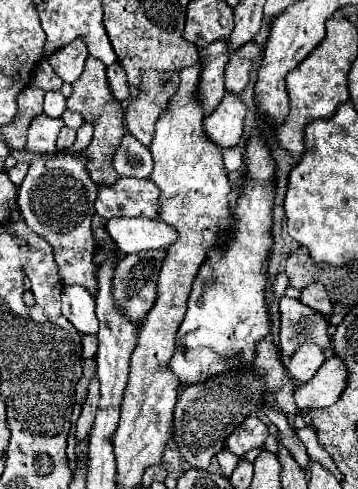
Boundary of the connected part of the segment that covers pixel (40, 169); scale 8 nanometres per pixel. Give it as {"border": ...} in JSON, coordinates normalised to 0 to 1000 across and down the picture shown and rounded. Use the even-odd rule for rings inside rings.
{"border":[[[232,313],[215,317],[137,317],[137,321],[115,321],[98,317],[87,337],[81,337],[81,354],[70,362],[70,370],[53,382],[53,427],[59,427],[59,444],[75,456],[75,464],[87,472],[98,472],[109,485],[120,485],[126,493],[137,493],[137,501],[148,505],[148,521],[165,546],[165,566],[176,571],[182,583],[226,583],[237,587],[254,603],[271,603],[271,571],[265,571],[265,542],[254,534],[260,526],[260,509],[265,509],[265,489],[254,481],[254,444],[265,440],[265,403],[271,403],[271,378],[249,366],[249,358],[237,354],[237,321]]]}

